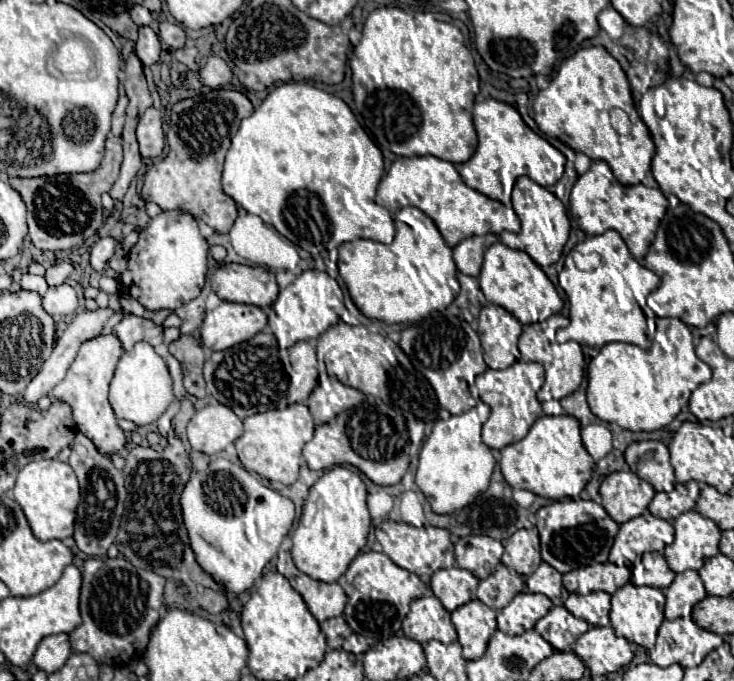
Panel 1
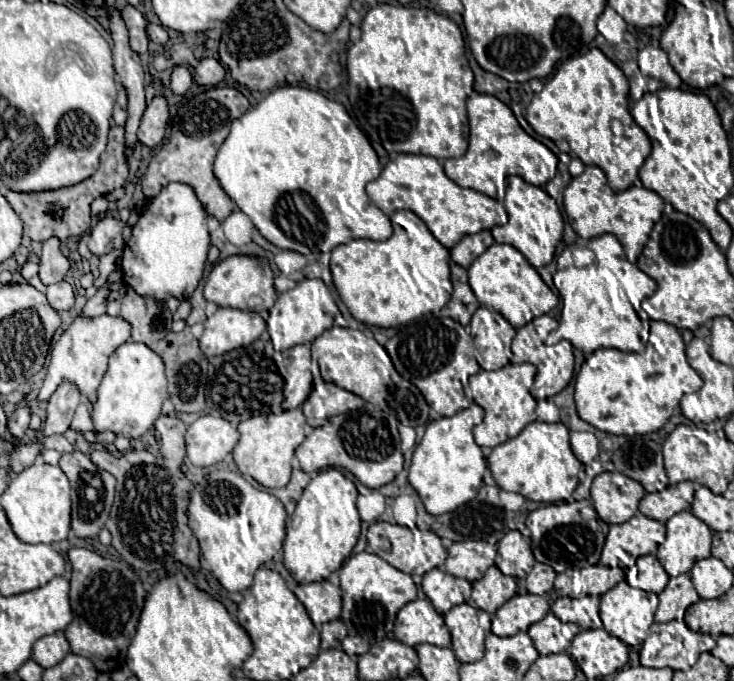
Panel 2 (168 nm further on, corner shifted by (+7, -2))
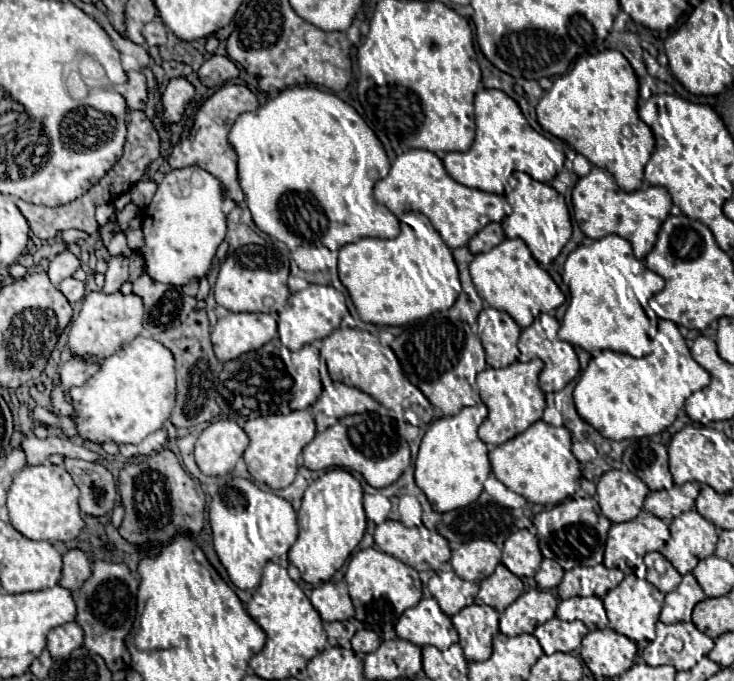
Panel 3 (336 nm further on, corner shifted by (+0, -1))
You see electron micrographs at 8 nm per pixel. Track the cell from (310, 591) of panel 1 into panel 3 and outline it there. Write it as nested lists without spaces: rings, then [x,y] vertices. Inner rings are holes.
[[[328,581],[320,584],[318,588],[312,590],[310,602],[314,604],[324,622],[334,622],[334,620],[344,622],[354,616],[354,606],[344,581]]]

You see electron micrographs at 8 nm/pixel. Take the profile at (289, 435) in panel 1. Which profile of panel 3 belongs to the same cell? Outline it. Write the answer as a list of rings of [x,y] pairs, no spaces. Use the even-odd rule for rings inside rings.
[[[298,410],[298,412],[290,412],[288,416],[272,414],[272,416],[260,416],[260,418],[248,420],[244,424],[244,432],[250,438],[250,444],[248,444],[246,452],[244,452],[244,462],[248,466],[248,472],[252,474],[254,480],[258,480],[262,484],[268,484],[270,488],[274,488],[273,491],[276,493],[278,488],[286,488],[288,484],[294,482],[296,472],[298,472],[298,457],[301,457],[302,448],[314,438],[314,434],[316,435],[316,426],[314,416],[310,410]]]

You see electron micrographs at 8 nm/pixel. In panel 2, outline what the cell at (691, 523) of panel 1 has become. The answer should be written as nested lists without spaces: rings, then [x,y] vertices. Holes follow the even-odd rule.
[[[681,511],[667,521],[667,539],[659,547],[657,559],[671,577],[689,573],[695,561],[711,555],[711,537],[713,533],[703,521],[691,511]]]

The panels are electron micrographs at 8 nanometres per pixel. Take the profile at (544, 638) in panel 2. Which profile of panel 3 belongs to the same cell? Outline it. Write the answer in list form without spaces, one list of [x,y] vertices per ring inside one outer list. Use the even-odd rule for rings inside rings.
[[[558,618],[548,620],[546,624],[540,624],[534,630],[536,640],[540,642],[544,654],[554,654],[554,652],[574,652],[580,648],[582,638],[586,636],[588,628],[580,622],[562,622]]]

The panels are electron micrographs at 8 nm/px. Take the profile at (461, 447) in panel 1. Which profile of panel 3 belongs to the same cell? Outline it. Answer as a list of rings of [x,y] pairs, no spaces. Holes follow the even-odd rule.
[[[482,402],[476,406],[462,408],[456,416],[438,418],[420,442],[420,452],[416,458],[416,484],[426,494],[434,512],[450,512],[464,508],[482,494],[482,484],[490,474],[490,460],[486,444],[478,438],[476,430],[488,416]]]

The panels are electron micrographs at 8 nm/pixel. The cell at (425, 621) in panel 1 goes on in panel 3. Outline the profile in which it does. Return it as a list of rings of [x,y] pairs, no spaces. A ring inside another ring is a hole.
[[[422,598],[414,608],[408,608],[396,622],[396,634],[416,646],[430,644],[438,650],[458,642],[458,632],[434,598]]]

